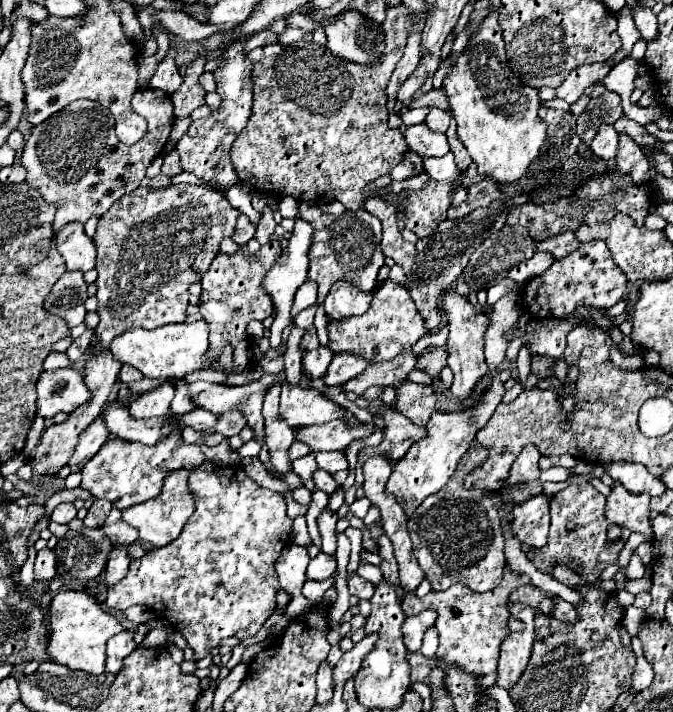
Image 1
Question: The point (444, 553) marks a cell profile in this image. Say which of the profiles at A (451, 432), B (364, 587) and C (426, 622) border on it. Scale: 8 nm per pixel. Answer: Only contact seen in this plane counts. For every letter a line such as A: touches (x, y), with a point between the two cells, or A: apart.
A: touches (443, 485)
B: apart
C: apart

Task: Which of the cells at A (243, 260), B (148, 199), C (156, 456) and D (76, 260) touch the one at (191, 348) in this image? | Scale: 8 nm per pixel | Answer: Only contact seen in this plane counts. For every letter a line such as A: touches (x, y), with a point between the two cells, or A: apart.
A: touches (207, 336)
B: touches (142, 328)
C: apart
D: apart

